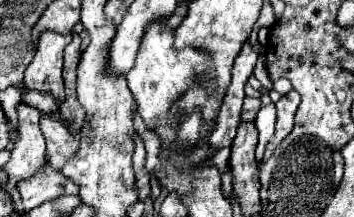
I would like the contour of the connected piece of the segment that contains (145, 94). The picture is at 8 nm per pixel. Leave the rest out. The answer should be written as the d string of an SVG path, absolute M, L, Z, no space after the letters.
M165 19L151 21L151 25L147 25L145 29L135 65L131 73L127 73L127 83L135 97L137 111L151 131L155 131L157 123L167 121L167 117L171 117L171 107L175 105L175 101L179 101L179 97L183 97L191 89L195 79L199 79L199 85L207 91L207 95L217 95L217 81L213 77L215 67L211 55L205 53L205 49L175 49L173 33L175 29L167 27Z

